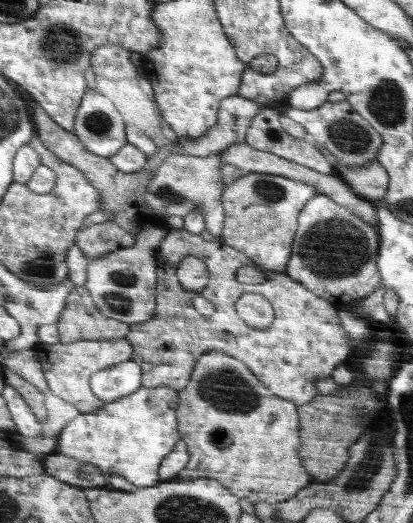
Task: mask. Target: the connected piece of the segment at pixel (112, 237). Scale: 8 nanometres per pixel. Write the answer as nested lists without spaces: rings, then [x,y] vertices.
[[[114,221],[94,224],[79,232],[77,244],[88,257],[97,259],[112,252],[132,247],[137,237]]]

